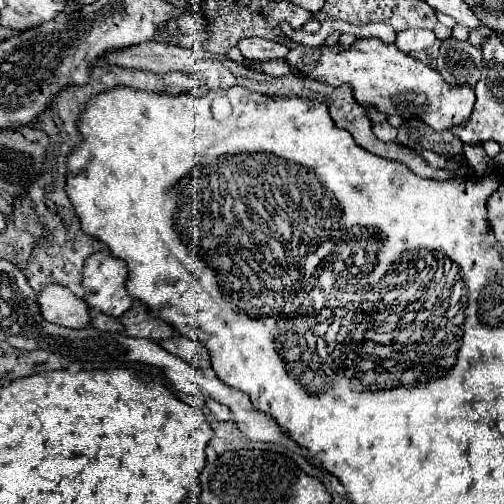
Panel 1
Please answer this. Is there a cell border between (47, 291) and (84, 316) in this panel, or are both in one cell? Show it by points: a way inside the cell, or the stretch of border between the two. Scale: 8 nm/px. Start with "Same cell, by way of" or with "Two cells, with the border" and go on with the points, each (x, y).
Same cell, by way of (65, 306)

